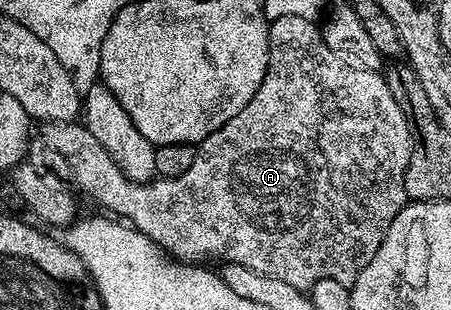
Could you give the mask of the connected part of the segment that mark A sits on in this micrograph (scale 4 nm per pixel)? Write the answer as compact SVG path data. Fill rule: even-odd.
M280 16L270 22L270 59L268 60L268 68L264 72L264 80L260 80L260 88L256 88L256 96L252 96L252 100L248 100L248 104L244 104L244 108L240 108L240 112L236 112L236 116L232 116L232 120L228 120L228 124L224 124L216 132L212 132L197 147L198 155L196 160L192 160L192 168L188 168L188 172L184 172L175 178L155 177L153 182L137 182L131 178L126 178L124 172L118 167L118 163L112 160L112 156L108 152L108 148L104 148L104 144L100 144L100 140L96 140L96 136L92 136L92 132L88 132L85 124L73 122L48 122L41 127L41 137L48 140L48 144L52 144L52 148L56 148L56 152L60 152L60 156L64 156L64 160L68 160L68 168L72 175L73 181L78 181L78 186L91 198L94 202L99 202L103 206L103 211L109 212L111 215L117 216L119 219L125 220L135 230L145 234L151 238L167 255L173 256L178 260L185 260L187 263L194 264L200 259L197 258L222 258L223 263L235 262L244 268L252 268L256 272L260 272L264 276L272 276L276 280L284 280L284 284L292 284L292 288L303 292L309 291L310 287L316 284L316 280L324 280L331 278L340 284L349 287L356 280L356 276L360 276L360 272L364 272L364 268L368 264L368 260L372 260L372 256L376 256L376 252L380 248L380 244L384 244L384 236L388 232L388 228L392 228L392 220L396 220L396 216L401 212L402 207L407 205L408 199L406 189L404 188L404 176L406 169L410 163L410 147L412 145L412 135L410 133L410 121L406 119L406 114L400 108L400 104L396 100L396 96L392 96L392 92L388 88L385 77L377 70L365 70L359 66L354 66L350 62L343 60L340 54L332 52L332 48L328 48L328 44L324 44L322 32L317 21L305 18L304 16Z

